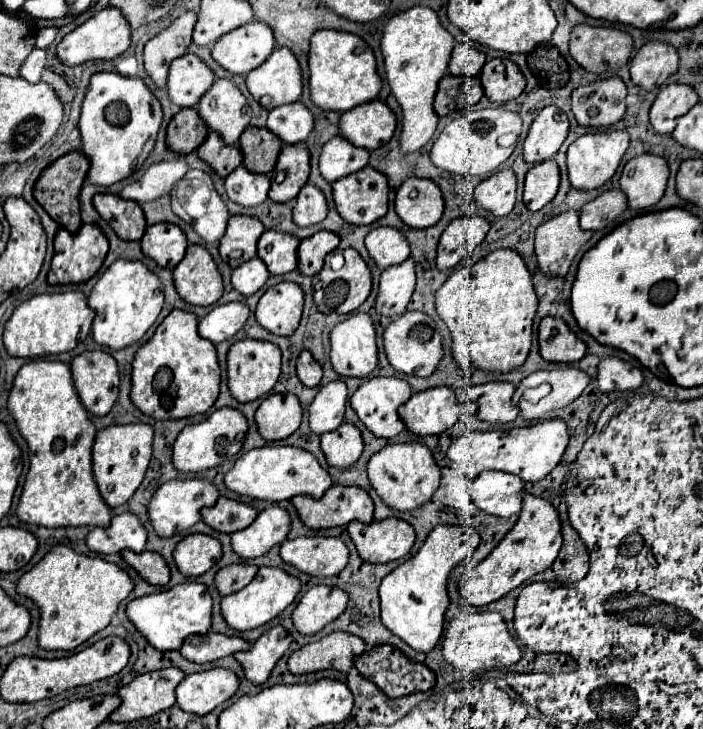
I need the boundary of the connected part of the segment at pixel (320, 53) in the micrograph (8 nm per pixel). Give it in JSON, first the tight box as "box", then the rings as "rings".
{"box":[309,30,383,112],"rings":[[[317,30],[313,34],[311,50],[309,50],[309,86],[311,86],[313,102],[323,110],[347,112],[379,96],[383,82],[377,74],[375,54],[367,48],[363,54],[355,56],[353,50],[357,46],[365,46],[365,42],[351,32]]]}

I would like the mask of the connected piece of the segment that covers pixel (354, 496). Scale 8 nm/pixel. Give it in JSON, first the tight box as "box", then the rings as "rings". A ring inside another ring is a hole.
{"box":[293,486,373,530],"rings":[[[331,486],[323,498],[295,496],[293,506],[307,528],[323,530],[333,526],[345,526],[353,520],[373,520],[373,500],[367,490],[359,486]]]}

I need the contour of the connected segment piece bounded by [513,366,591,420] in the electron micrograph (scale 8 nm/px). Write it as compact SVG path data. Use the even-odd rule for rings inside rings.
M563 366L563 368L557 368L557 370L539 370L539 372L533 372L531 376L527 376L517 386L517 392L513 396L513 404L517 404L521 408L523 418L529 418L529 420L541 418L549 410L569 406L573 400L577 400L583 394L583 390L589 382L591 382L591 378L575 366ZM541 382L549 382L551 392L545 398L541 398L537 404L525 402L523 392L527 388L539 386Z

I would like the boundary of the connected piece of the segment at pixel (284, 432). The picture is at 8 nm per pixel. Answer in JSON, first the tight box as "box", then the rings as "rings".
{"box":[255,392,303,442],"rings":[[[291,392],[267,396],[255,414],[259,434],[267,442],[275,442],[291,436],[299,428],[301,418],[303,418],[301,402]]]}

